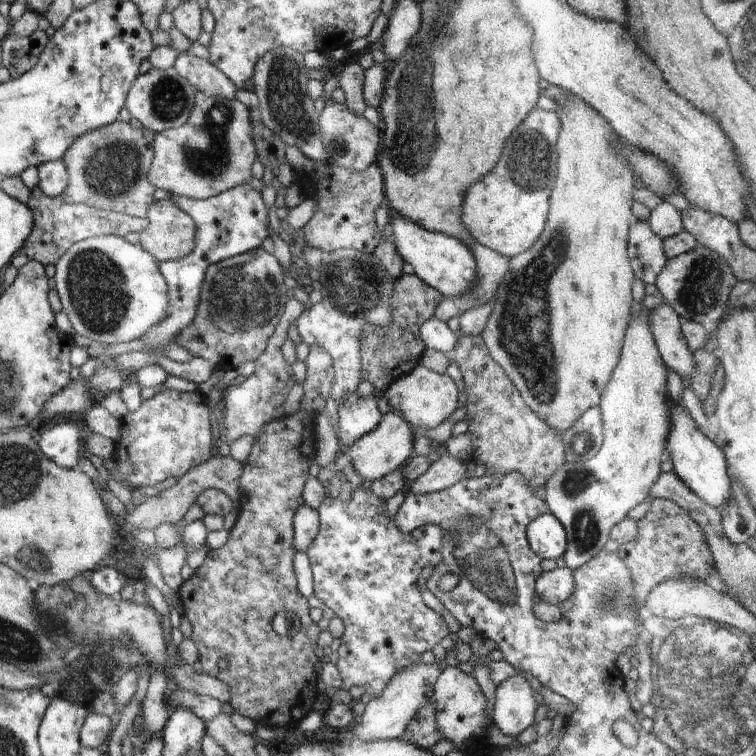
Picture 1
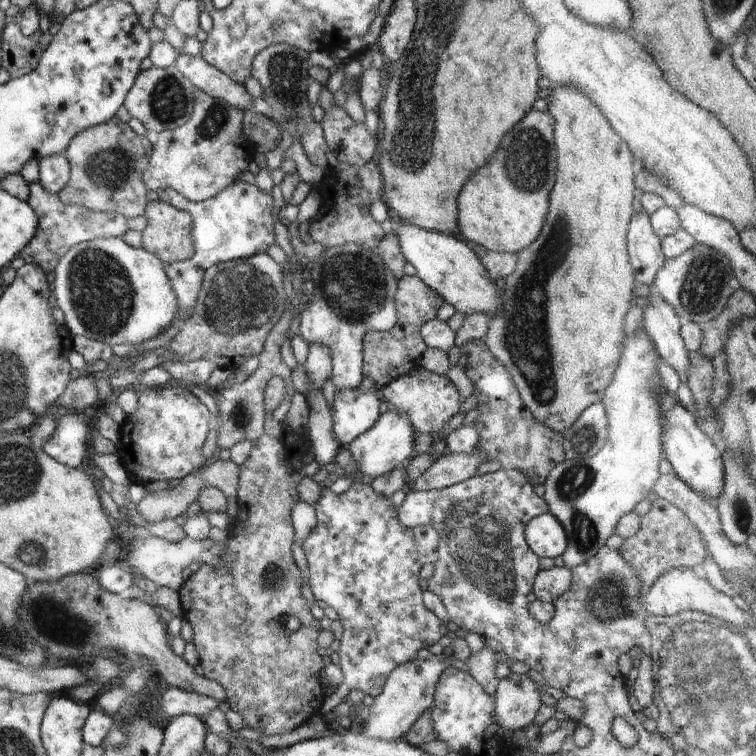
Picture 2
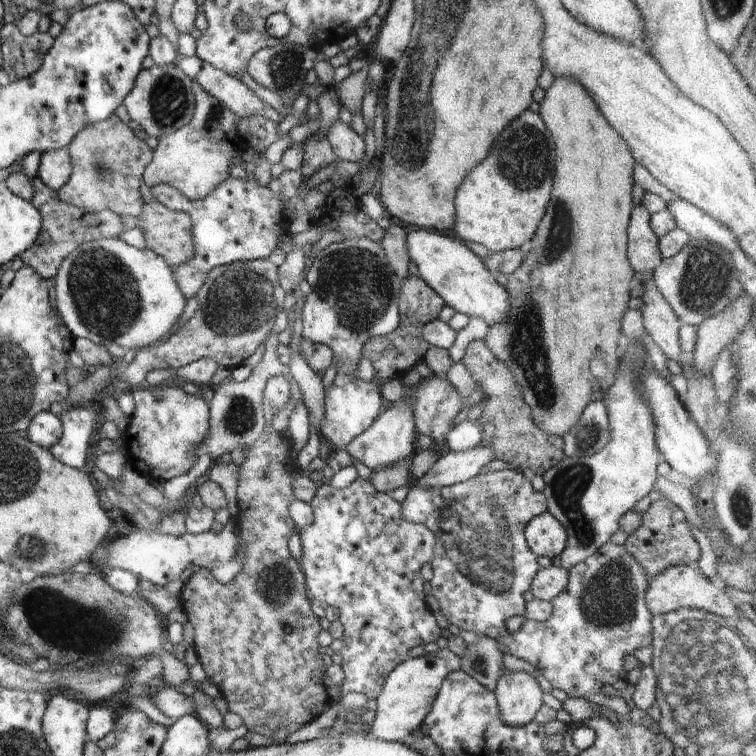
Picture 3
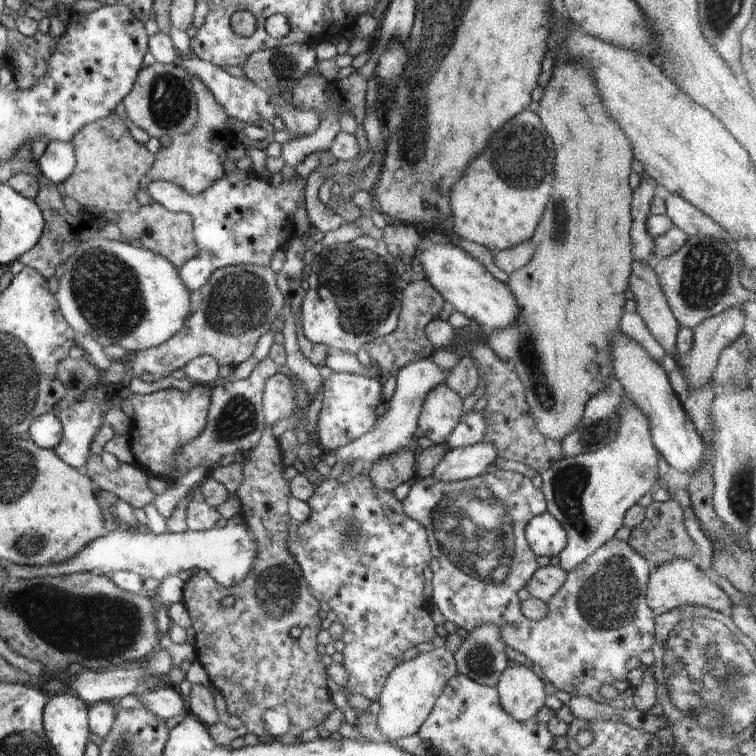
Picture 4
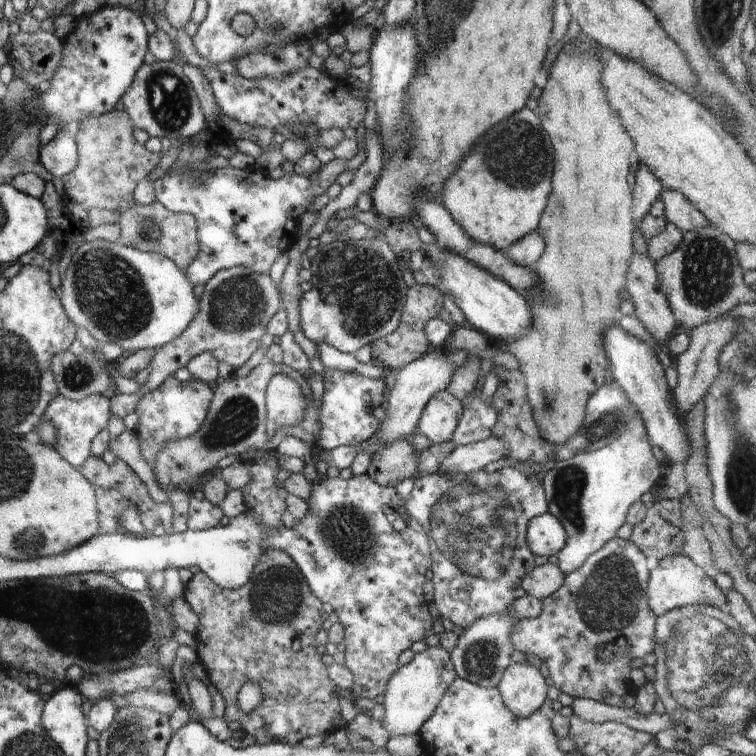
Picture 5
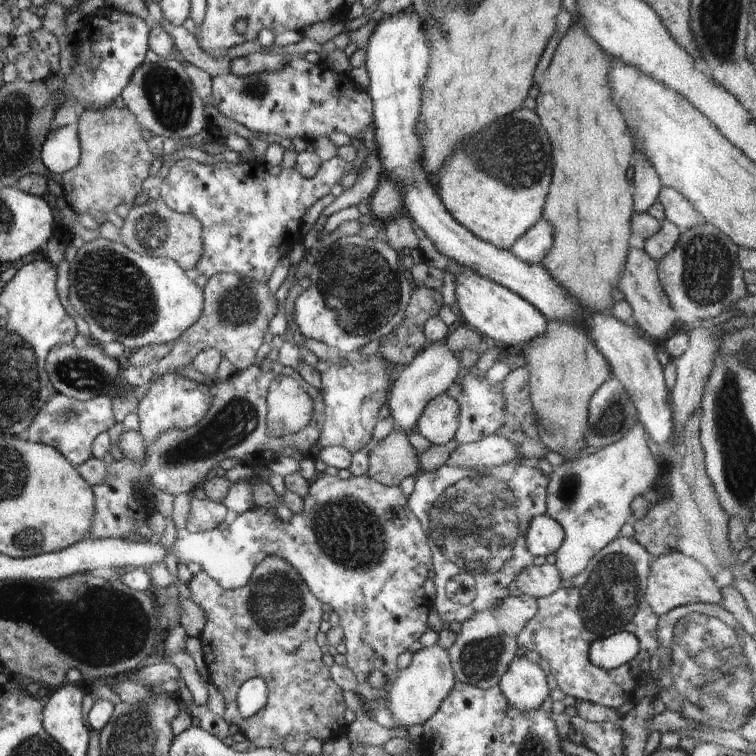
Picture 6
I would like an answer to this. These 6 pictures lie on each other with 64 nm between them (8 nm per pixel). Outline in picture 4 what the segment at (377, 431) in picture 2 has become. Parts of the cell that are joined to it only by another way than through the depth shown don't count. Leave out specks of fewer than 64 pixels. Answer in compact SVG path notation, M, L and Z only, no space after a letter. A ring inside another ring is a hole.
M430 358L418 359L403 366L396 372L397 385L394 394L386 402L384 415L377 417L375 427L368 434L337 448L334 451L335 456L351 464L360 458L366 462L368 467L368 464L372 464L373 460L382 459L383 456L391 455L393 452L406 448L410 438L414 434L419 434L418 421L425 398L433 388L445 384L447 373L443 371L443 368L433 363Z

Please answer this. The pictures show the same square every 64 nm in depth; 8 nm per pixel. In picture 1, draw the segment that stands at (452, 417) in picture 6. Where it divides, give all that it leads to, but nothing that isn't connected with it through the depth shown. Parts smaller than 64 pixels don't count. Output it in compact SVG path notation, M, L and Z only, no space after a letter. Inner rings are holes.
M416 365L407 375L388 385L382 396L388 399L394 412L406 419L412 428L436 428L446 418L450 418L459 407L459 391L456 383L448 374L443 375Z

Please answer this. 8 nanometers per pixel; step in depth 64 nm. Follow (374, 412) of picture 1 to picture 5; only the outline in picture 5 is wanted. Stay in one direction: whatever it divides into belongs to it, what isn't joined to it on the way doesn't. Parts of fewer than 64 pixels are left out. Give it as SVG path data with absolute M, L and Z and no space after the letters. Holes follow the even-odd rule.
M325 367L323 372L324 394L322 396L320 436L317 449L322 453L340 445L358 447L368 441L382 424L372 411L377 403L386 399L385 382L356 374Z

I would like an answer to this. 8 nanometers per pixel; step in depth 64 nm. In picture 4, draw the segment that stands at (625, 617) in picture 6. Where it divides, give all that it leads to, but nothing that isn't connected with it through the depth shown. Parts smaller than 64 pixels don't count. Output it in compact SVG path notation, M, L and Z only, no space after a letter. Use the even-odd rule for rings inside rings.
M498 468L449 483L432 476L422 477L411 485L408 496L403 500L403 509L427 530L431 550L429 566L433 572L431 604L438 607L446 621L450 620L457 628L468 632L484 623L497 624L505 644L523 654L526 663L538 664L542 674L557 690L573 696L590 697L614 707L624 706L623 699L618 697L607 701L598 690L603 684L611 684L621 693L630 686L626 662L632 656L638 657L641 652L651 650L655 641L656 617L646 602L650 574L648 562L628 542L610 539L567 572L566 582L547 602L547 615L535 621L521 613L521 600L518 598L518 591L526 586L538 568L536 555L525 537L525 528L532 517L547 510L544 493L534 486L531 479Z

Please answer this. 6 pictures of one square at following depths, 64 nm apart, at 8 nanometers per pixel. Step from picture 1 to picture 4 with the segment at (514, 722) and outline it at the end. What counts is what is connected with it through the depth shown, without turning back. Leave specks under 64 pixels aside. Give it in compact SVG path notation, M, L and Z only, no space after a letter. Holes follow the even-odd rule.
M530 664L508 665L495 687L501 707L518 722L532 718L544 706L547 695Z

